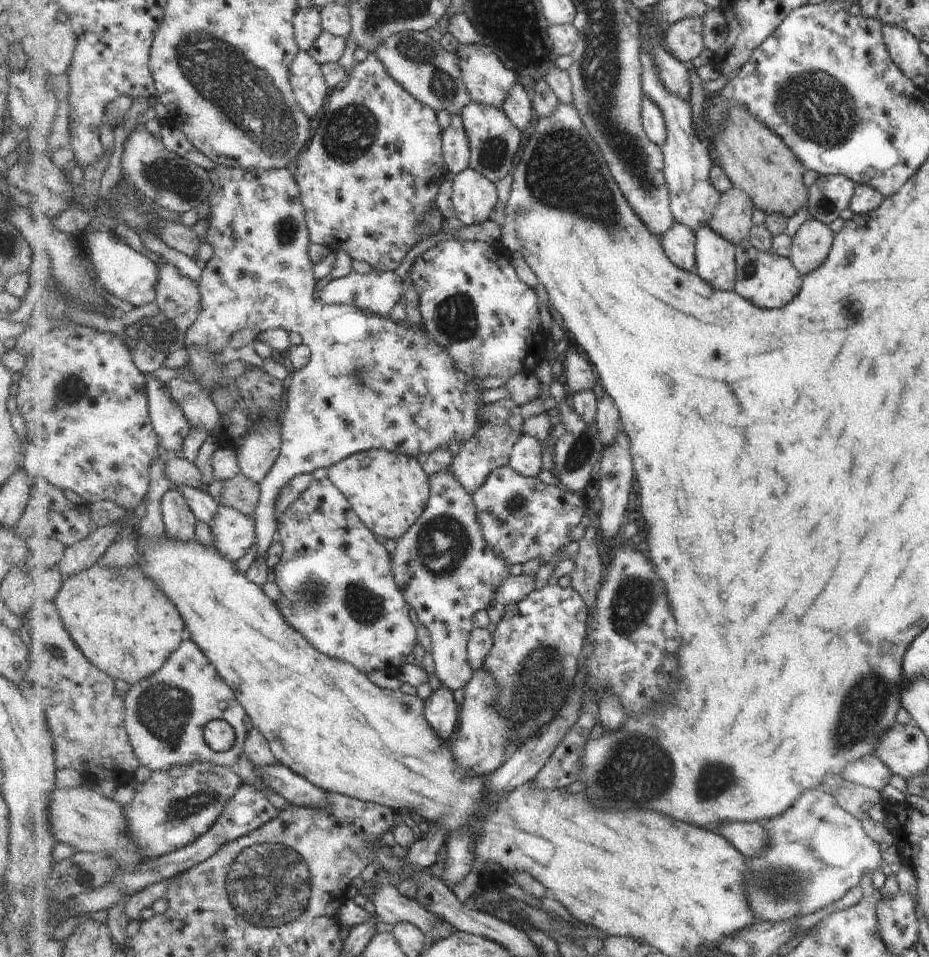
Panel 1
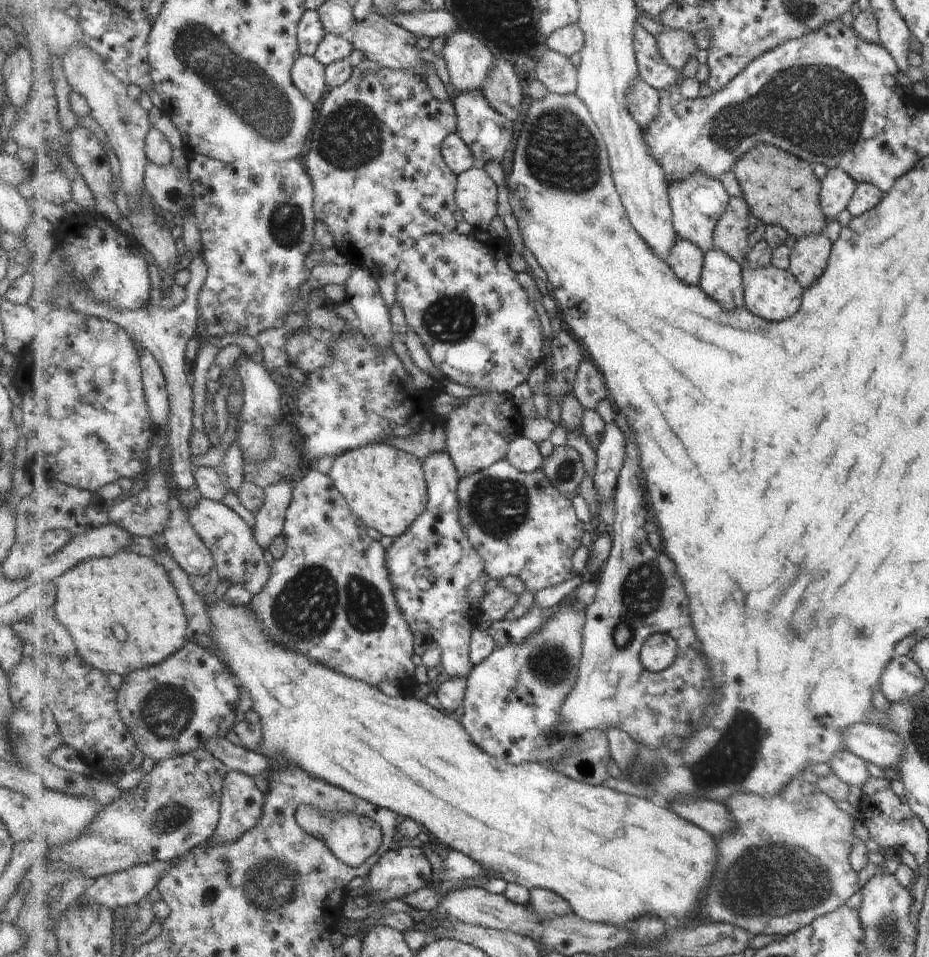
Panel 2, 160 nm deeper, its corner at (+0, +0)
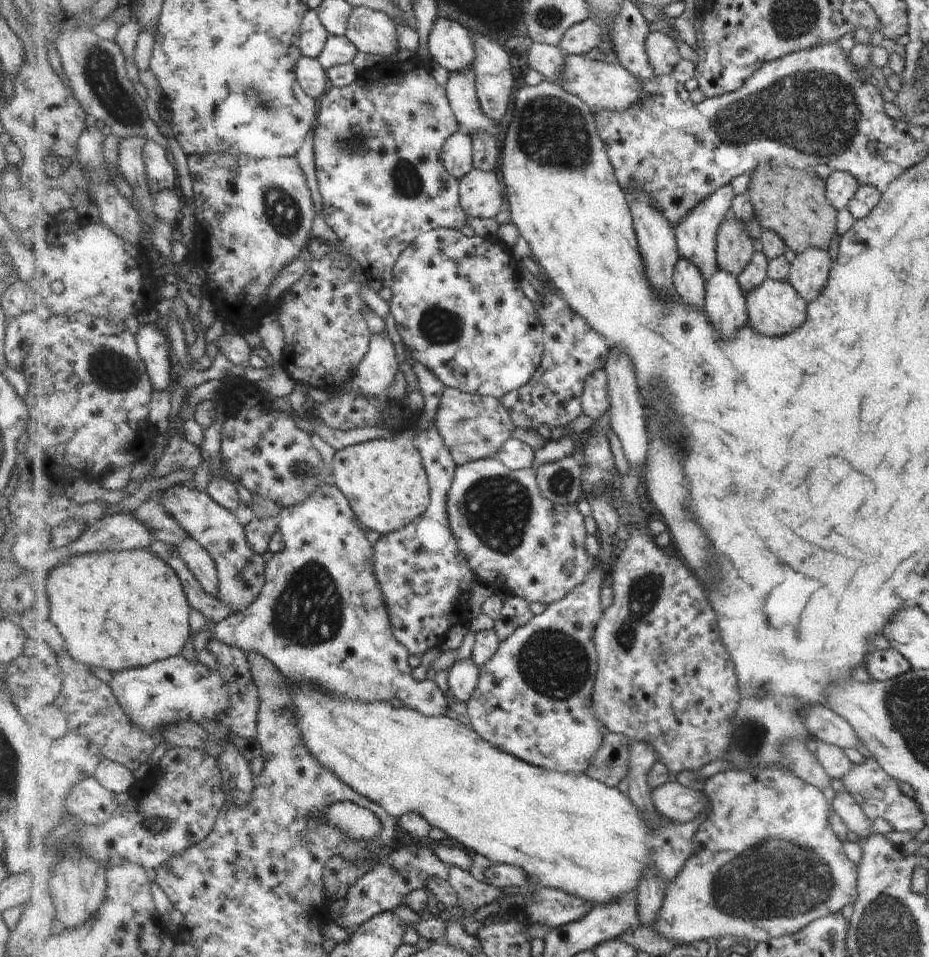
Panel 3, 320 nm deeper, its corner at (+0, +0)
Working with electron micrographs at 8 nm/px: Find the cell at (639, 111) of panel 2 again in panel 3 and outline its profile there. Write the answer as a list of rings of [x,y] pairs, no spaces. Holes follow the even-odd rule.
[[[565,52],[565,54],[566,61],[560,77],[553,82],[571,94],[584,99],[589,106],[622,111],[640,101],[642,89],[640,80],[622,64],[591,60],[591,58],[585,58],[585,56],[575,53]]]

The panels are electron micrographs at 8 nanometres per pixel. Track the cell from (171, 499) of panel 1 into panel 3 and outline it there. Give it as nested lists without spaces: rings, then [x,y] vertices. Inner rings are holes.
[[[191,536],[179,543],[177,550],[179,550],[184,562],[196,577],[207,597],[218,600],[220,596],[218,568],[209,551]]]

